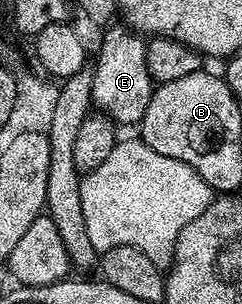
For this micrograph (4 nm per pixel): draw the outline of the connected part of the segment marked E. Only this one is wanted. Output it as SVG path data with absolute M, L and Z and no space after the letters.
M114 23L105 30L102 46L98 49L98 62L88 81L88 93L99 110L114 120L115 126L137 126L148 111L148 99L152 99L155 81L148 75L146 41L135 30L122 23Z

